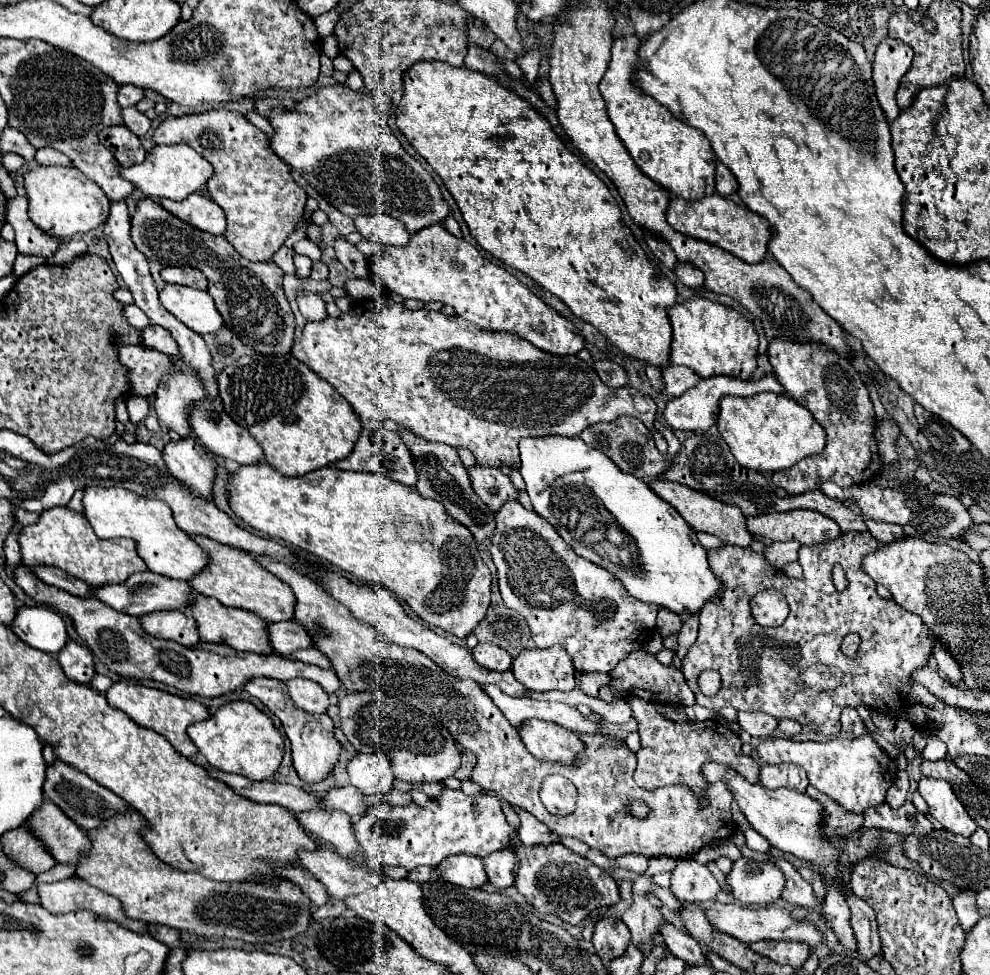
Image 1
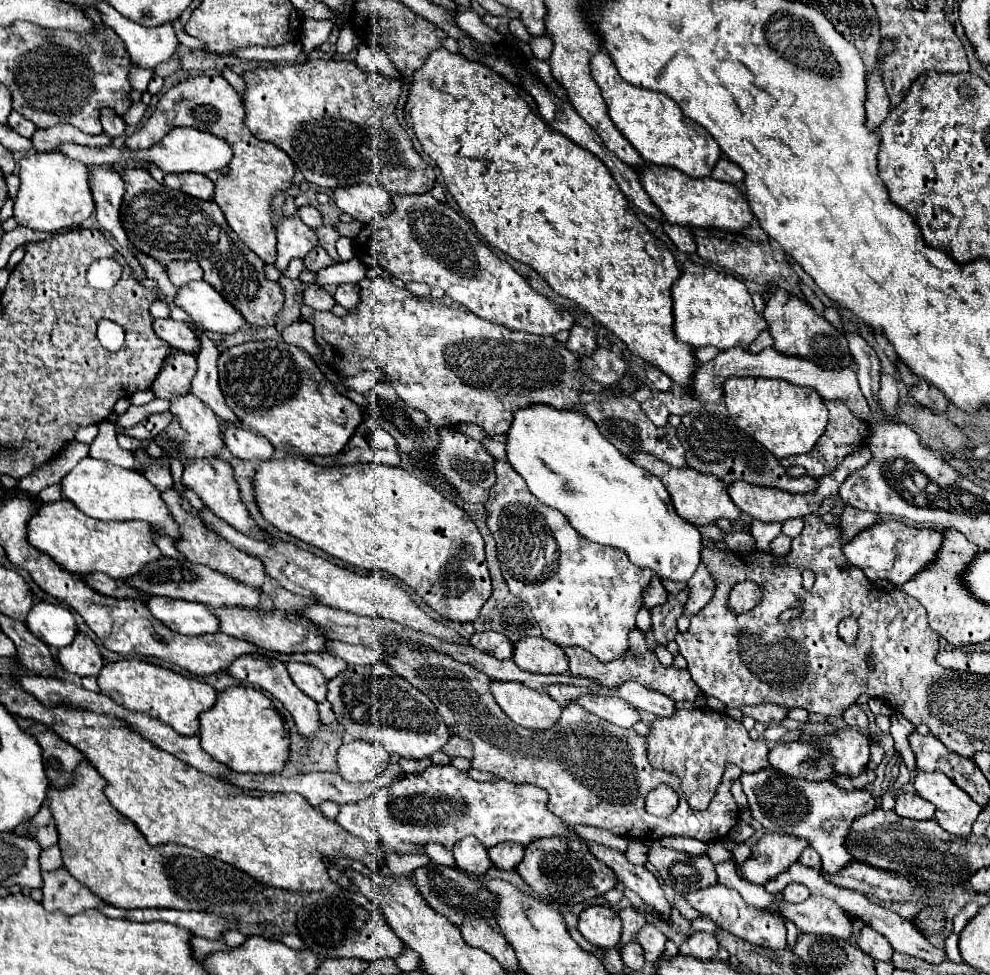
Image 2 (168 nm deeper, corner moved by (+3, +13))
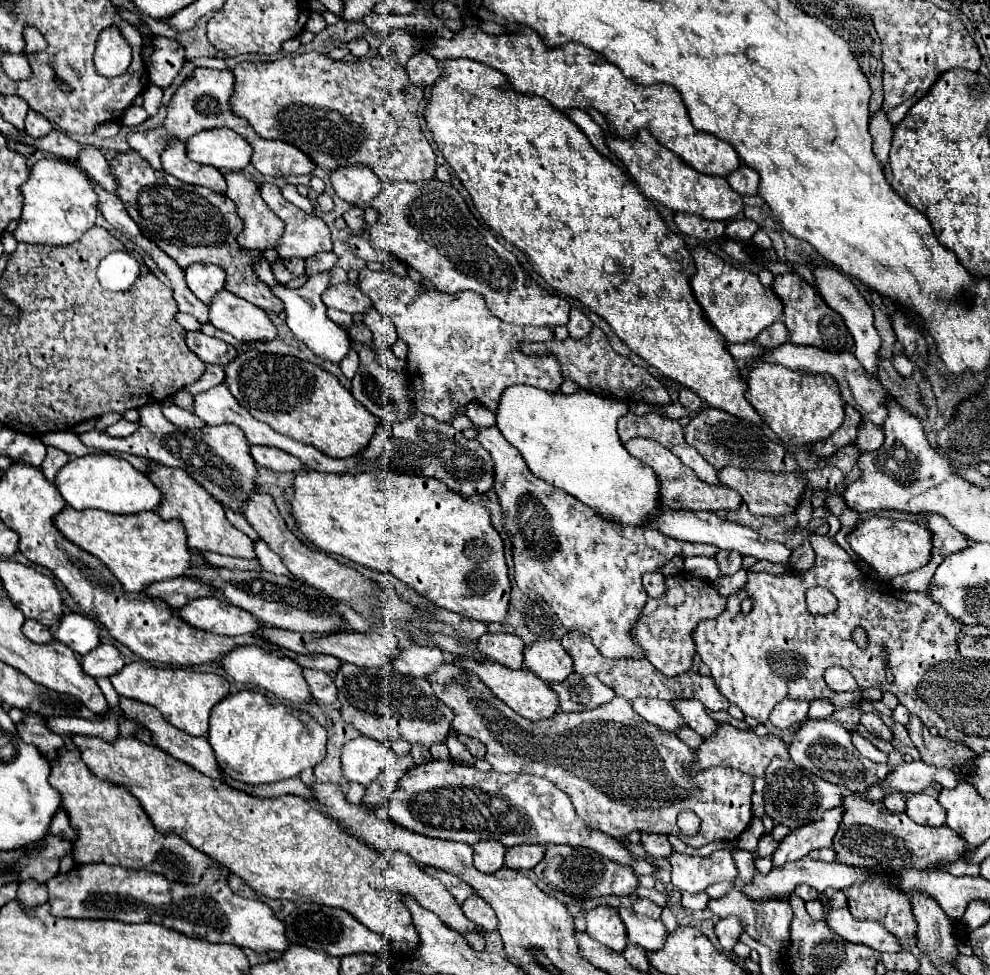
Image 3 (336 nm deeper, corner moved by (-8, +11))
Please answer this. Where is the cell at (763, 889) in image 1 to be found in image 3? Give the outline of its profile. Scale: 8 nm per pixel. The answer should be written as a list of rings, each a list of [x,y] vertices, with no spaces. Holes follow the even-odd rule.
[[[844,808],[826,810],[820,820],[816,820],[812,824],[804,824],[800,828],[796,828],[792,834],[788,834],[780,842],[778,850],[772,854],[774,866],[784,866],[788,862],[796,862],[796,860],[808,856],[808,852],[814,848],[828,848],[838,830],[842,814],[844,814]]]

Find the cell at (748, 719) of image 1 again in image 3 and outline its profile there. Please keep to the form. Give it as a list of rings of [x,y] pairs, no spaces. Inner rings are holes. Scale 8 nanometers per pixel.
[[[782,700],[774,706],[770,714],[770,722],[776,728],[790,728],[792,724],[800,724],[808,716],[808,702],[804,700]]]

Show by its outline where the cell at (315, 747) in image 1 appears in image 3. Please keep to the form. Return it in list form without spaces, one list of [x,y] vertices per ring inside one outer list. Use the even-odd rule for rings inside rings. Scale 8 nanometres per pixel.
[[[244,646],[238,650],[228,652],[228,656],[220,658],[224,670],[242,684],[254,684],[258,688],[264,688],[272,694],[276,694],[280,700],[290,700],[290,702],[308,702],[310,692],[308,692],[308,684],[302,676],[302,668],[290,660],[288,656],[278,656],[278,654],[270,654],[260,646]]]

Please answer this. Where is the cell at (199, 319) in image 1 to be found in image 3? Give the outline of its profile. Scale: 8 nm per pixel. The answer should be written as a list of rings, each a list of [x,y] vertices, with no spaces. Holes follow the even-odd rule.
[[[226,290],[216,294],[212,300],[210,322],[240,342],[268,342],[278,334],[268,312],[234,294],[228,294]]]

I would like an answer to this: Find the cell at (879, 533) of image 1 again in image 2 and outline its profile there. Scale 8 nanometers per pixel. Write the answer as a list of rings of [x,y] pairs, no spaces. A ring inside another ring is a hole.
[[[845,506],[845,510],[841,512],[843,536],[851,540],[857,534],[861,534],[863,530],[871,528],[877,520],[879,520],[877,514],[869,514],[869,512],[863,512],[863,510],[853,510],[853,506]]]

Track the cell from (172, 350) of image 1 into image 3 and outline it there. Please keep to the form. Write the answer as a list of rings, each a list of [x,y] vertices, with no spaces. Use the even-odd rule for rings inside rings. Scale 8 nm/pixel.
[[[186,332],[186,344],[206,364],[226,366],[228,362],[232,362],[232,358],[238,356],[236,348],[232,348],[224,340],[206,336],[202,332]]]

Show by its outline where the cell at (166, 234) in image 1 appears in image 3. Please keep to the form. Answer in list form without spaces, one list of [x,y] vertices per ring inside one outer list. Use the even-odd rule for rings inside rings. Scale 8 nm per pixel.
[[[134,150],[116,154],[110,168],[120,184],[116,194],[124,202],[132,220],[142,228],[142,234],[164,250],[182,270],[196,262],[216,264],[226,272],[228,292],[260,306],[266,312],[282,312],[280,300],[268,292],[270,288],[260,282],[252,270],[252,262],[262,254],[242,250],[236,240],[244,222],[236,212],[236,204],[226,194],[216,194],[204,186],[184,184],[166,172],[158,172]]]

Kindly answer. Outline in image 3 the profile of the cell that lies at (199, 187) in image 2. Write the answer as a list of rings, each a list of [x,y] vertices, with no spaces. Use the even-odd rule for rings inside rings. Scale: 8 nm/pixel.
[[[170,138],[164,152],[162,152],[162,166],[166,174],[172,174],[174,178],[186,182],[186,184],[198,184],[212,188],[220,194],[226,192],[226,182],[220,170],[208,166],[208,164],[196,164],[194,160],[188,160],[186,154],[186,142],[178,138]]]

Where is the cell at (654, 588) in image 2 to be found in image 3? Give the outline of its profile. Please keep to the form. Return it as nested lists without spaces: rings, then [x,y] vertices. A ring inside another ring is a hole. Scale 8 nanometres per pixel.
[[[646,572],[644,576],[642,576],[642,586],[644,586],[644,590],[648,592],[648,596],[652,596],[652,598],[658,598],[658,596],[662,596],[664,594],[664,576],[662,576],[662,572]]]

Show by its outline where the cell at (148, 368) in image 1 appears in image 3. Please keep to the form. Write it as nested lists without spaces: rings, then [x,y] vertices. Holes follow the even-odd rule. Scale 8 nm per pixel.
[[[208,366],[208,370],[204,372],[204,376],[198,382],[188,384],[184,390],[192,392],[192,396],[196,396],[196,394],[206,392],[208,388],[214,388],[214,386],[218,386],[222,382],[224,382],[224,368],[220,368],[220,366]]]

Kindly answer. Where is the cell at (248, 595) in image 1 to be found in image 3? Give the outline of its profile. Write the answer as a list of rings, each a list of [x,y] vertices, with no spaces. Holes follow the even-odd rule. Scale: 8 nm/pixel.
[[[150,460],[146,476],[162,492],[162,502],[160,502],[160,508],[156,510],[158,516],[164,520],[172,520],[172,518],[182,520],[186,536],[188,536],[188,548],[210,550],[210,552],[218,552],[226,556],[256,558],[252,540],[226,520],[224,506],[212,500],[212,496],[208,496],[208,492],[204,492],[204,488],[200,488],[200,484],[196,484],[196,480],[192,480],[184,470],[170,468],[166,464]]]

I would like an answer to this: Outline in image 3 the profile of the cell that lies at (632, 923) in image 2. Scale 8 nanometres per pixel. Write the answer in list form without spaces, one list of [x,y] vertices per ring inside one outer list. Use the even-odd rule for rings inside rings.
[[[636,898],[632,910],[640,912],[640,914],[646,914],[650,918],[660,918],[660,914],[662,914],[662,908],[658,904],[654,904],[652,900],[646,900],[646,898]]]

